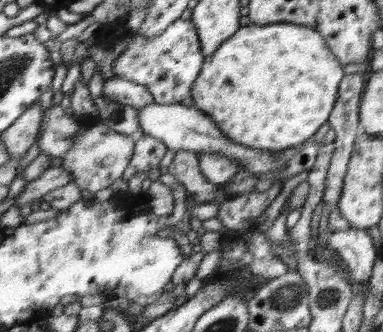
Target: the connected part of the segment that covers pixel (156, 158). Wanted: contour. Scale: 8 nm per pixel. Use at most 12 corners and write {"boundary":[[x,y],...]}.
{"boundary":[[139,134],[133,155],[122,175],[160,168],[167,152],[159,139]]}

